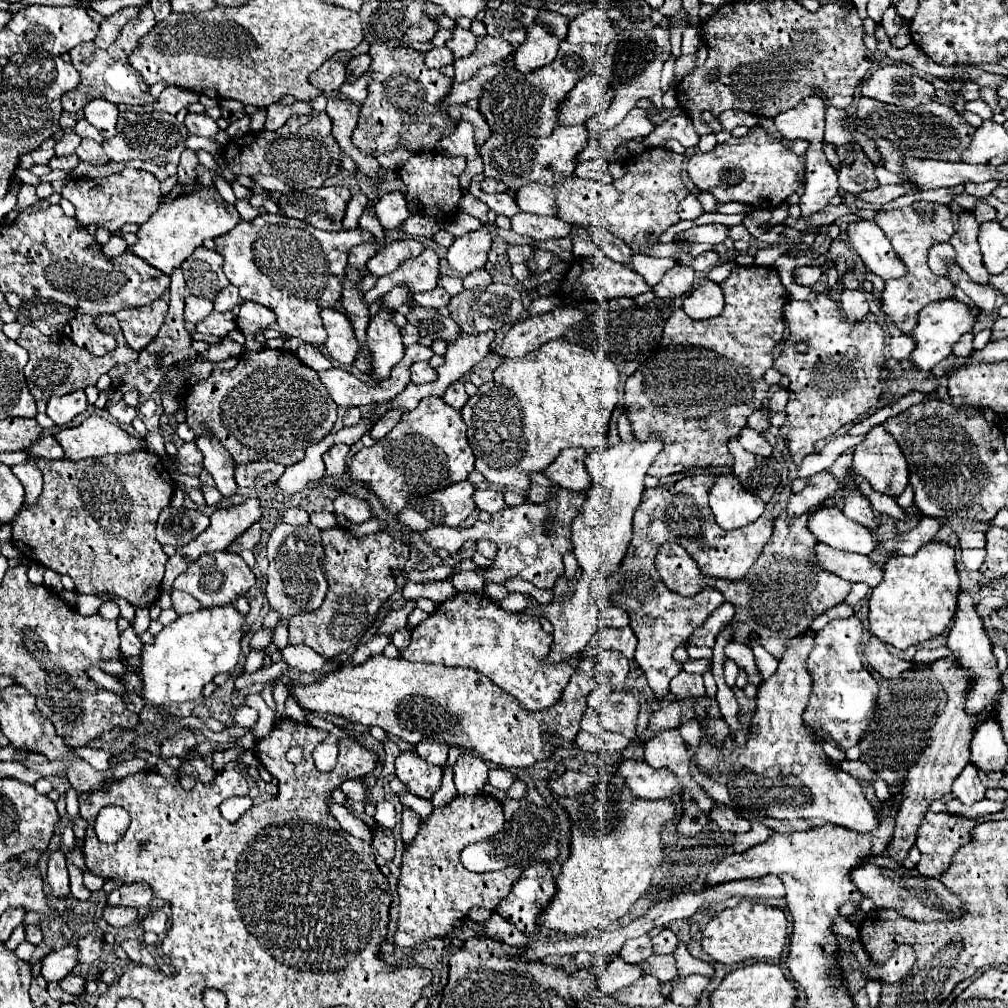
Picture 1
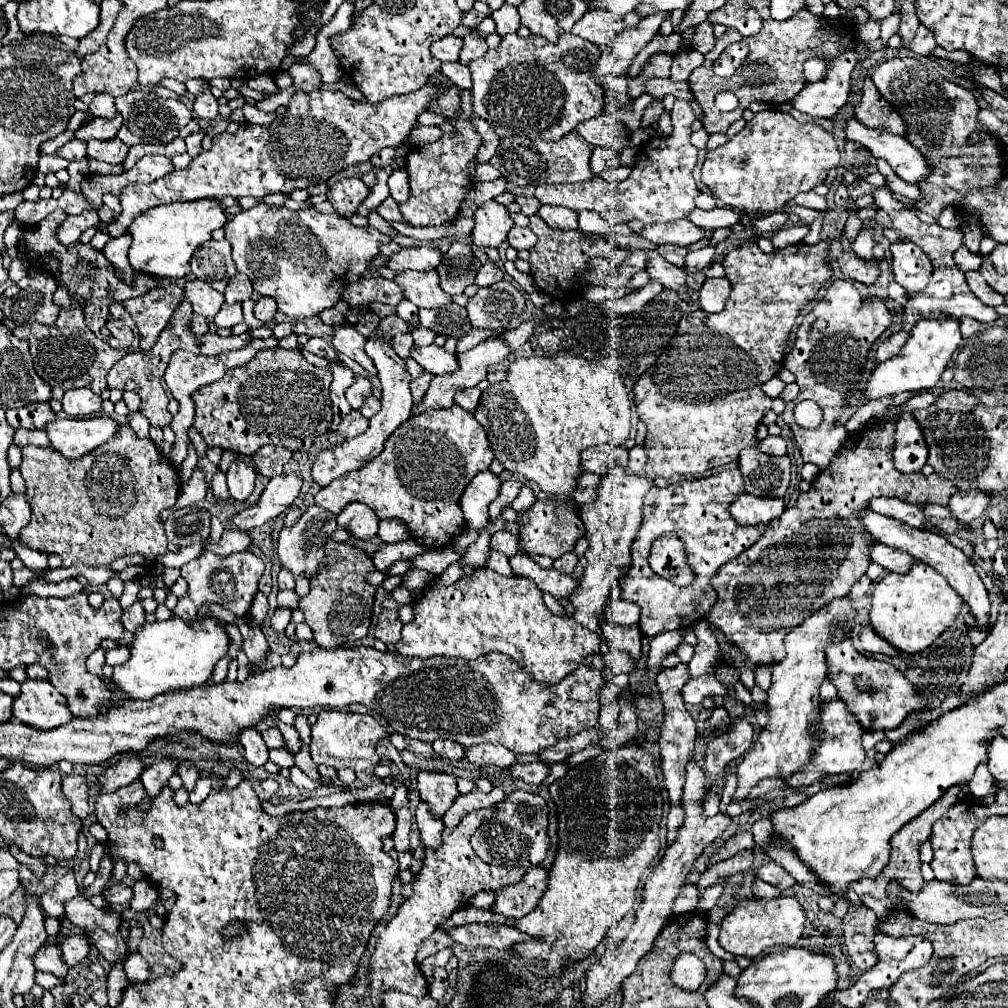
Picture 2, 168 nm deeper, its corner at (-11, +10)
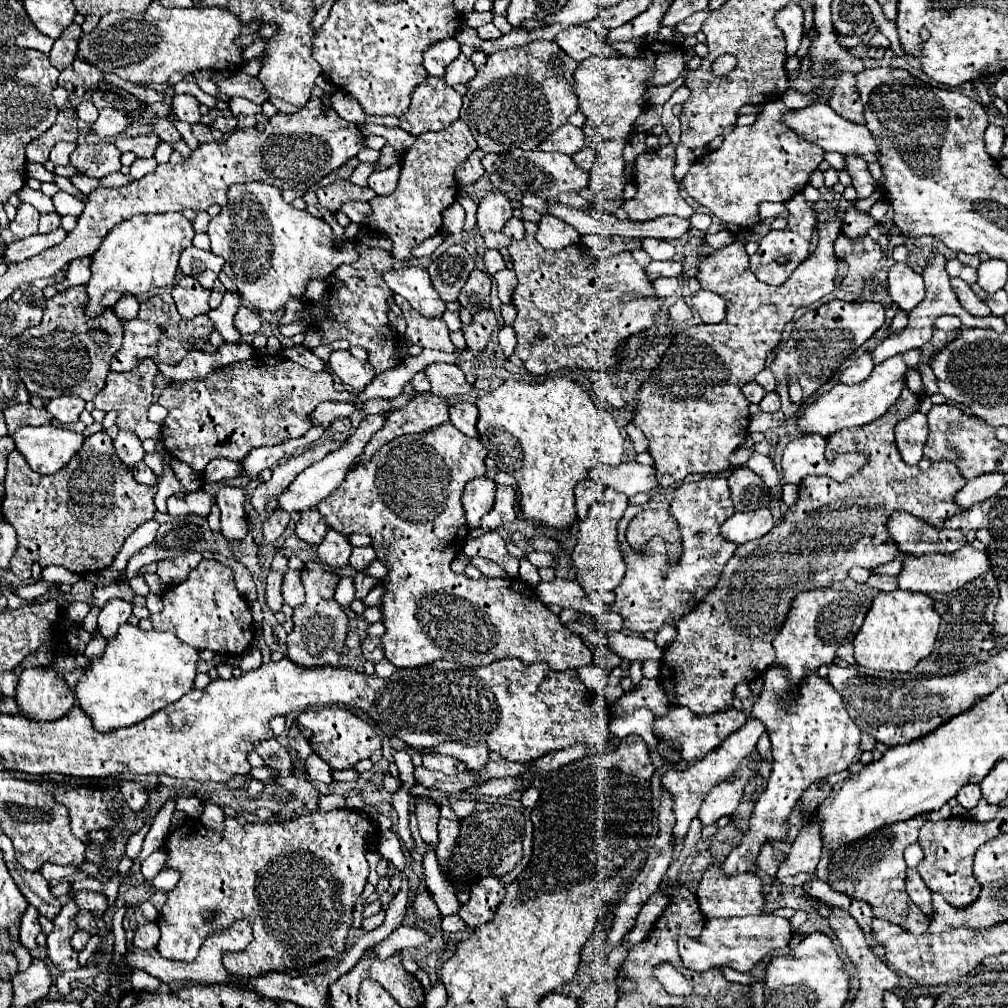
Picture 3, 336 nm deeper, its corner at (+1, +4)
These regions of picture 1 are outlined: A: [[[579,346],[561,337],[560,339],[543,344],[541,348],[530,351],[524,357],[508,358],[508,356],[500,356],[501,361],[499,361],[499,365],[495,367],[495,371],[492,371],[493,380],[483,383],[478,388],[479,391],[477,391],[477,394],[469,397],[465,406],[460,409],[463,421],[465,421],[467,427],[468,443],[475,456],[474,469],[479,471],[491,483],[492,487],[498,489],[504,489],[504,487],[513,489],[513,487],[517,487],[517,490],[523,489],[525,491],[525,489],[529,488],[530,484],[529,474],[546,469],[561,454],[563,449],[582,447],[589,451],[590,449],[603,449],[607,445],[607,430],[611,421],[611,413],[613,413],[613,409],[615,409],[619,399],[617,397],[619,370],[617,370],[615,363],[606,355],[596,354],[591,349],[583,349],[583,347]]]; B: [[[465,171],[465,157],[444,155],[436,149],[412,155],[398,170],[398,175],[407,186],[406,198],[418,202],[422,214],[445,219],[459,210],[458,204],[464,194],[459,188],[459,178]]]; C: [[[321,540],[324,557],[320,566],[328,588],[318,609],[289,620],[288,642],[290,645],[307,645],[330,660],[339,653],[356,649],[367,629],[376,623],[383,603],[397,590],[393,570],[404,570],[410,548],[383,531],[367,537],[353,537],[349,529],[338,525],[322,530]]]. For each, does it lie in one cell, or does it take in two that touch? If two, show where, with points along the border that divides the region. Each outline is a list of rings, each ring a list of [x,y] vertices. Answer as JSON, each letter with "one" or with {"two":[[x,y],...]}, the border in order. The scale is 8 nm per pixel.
{"A":"one","B":"one","C":"one"}

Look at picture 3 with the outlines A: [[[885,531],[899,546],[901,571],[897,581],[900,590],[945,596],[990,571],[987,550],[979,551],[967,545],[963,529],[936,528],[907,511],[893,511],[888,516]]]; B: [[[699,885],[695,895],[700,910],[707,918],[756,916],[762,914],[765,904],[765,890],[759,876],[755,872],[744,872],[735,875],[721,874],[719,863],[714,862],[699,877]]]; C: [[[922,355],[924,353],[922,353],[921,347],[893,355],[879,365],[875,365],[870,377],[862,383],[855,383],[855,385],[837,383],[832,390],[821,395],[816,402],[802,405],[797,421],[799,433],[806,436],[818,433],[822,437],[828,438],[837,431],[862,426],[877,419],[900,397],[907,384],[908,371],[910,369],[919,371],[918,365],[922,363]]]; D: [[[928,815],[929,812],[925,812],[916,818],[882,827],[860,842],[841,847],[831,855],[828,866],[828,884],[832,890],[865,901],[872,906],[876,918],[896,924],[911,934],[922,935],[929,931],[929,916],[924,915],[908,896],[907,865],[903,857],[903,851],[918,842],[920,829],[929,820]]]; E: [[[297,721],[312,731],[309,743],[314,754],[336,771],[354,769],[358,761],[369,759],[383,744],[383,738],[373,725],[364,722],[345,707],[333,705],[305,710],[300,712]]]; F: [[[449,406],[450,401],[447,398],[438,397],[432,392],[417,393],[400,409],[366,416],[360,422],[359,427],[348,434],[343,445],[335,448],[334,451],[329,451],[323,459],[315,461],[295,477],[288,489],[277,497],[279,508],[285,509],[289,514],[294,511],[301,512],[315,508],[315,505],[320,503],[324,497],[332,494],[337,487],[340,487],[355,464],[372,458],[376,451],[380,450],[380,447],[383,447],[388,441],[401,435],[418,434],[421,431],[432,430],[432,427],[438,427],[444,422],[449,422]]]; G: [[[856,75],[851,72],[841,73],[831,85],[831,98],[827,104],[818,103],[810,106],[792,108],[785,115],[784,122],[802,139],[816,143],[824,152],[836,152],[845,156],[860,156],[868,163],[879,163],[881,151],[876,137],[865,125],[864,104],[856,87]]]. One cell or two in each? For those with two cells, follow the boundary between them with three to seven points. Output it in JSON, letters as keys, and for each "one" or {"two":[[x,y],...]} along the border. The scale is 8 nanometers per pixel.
{"A":{"two":[[966,544],[948,553],[931,552],[918,555],[900,553]]},"B":"one","C":"one","D":"one","E":"one","F":{"two":[[389,412],[382,426],[364,447],[364,452],[356,460],[357,463]]},"G":{"two":[[826,104],[843,118],[864,124]]}}

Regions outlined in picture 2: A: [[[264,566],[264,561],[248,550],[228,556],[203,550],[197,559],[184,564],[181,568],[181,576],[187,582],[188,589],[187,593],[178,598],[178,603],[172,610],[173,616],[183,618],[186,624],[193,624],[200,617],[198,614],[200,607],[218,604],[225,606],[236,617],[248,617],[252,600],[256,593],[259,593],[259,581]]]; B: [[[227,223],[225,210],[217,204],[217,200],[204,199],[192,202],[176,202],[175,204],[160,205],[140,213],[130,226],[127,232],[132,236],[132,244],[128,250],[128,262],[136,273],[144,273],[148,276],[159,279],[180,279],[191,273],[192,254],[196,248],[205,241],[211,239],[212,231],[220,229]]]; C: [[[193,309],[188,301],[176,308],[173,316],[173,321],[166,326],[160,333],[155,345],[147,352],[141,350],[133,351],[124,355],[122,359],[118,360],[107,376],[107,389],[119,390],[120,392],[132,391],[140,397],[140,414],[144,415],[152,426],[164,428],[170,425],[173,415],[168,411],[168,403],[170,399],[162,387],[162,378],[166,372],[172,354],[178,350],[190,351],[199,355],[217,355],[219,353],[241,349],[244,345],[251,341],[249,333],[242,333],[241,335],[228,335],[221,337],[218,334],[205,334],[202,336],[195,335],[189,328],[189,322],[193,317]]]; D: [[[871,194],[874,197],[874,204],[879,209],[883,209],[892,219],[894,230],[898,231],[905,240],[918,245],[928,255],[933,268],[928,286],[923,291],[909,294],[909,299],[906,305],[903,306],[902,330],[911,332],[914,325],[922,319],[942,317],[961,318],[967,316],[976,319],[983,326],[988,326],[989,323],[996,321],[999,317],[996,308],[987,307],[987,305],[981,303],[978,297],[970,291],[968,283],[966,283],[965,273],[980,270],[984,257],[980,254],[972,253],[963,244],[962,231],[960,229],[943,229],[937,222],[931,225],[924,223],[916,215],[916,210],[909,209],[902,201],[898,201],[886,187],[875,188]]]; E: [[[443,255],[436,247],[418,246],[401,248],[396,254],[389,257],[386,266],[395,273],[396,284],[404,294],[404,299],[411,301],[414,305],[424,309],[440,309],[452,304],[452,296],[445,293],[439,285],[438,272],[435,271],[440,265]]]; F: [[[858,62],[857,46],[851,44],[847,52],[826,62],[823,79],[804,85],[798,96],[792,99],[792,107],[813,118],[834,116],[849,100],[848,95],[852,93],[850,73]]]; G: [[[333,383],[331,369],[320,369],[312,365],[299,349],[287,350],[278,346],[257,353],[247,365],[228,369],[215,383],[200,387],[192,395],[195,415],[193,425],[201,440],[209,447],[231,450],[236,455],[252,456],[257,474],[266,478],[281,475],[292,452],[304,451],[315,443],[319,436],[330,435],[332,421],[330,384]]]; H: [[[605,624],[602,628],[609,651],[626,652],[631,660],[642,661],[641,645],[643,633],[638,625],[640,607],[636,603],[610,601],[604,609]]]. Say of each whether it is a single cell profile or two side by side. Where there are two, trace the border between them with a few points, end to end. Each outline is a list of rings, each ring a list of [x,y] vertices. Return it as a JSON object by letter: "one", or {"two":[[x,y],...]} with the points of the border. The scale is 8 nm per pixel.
{"A":"one","B":"one","C":"one","D":{"two":[[962,243],[953,254],[952,259],[964,274]]},"E":{"two":[[434,270],[418,271],[407,269],[399,270],[395,273]]},"F":"one","G":{"two":[[291,452],[281,445],[263,444],[250,455]]},"H":{"two":[[605,622],[621,624],[637,625]]}}

